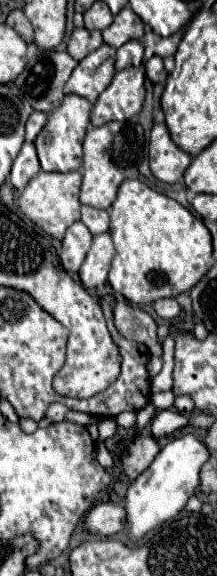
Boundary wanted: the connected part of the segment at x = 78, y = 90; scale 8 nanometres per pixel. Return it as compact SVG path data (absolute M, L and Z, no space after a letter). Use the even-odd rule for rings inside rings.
M102 45L100 49L92 51L72 71L70 79L64 85L64 93L74 93L94 103L98 95L110 85L116 73L114 57L116 57L116 49L110 45Z

